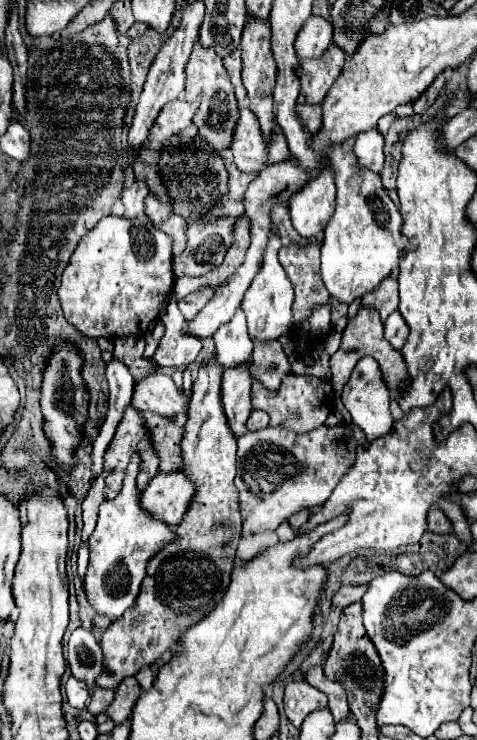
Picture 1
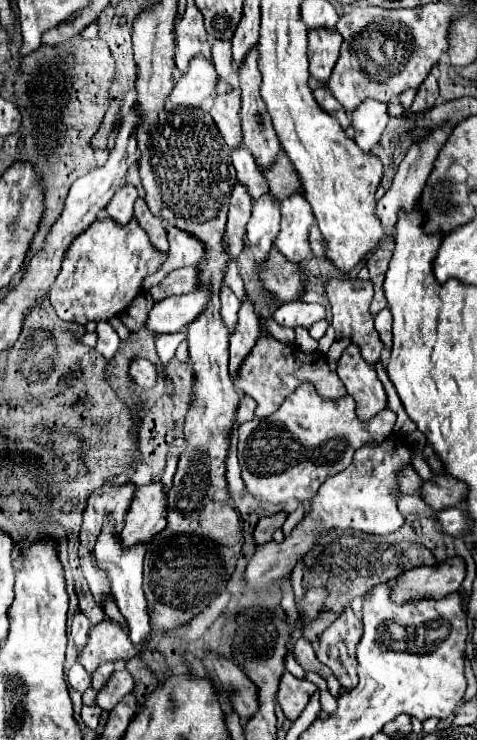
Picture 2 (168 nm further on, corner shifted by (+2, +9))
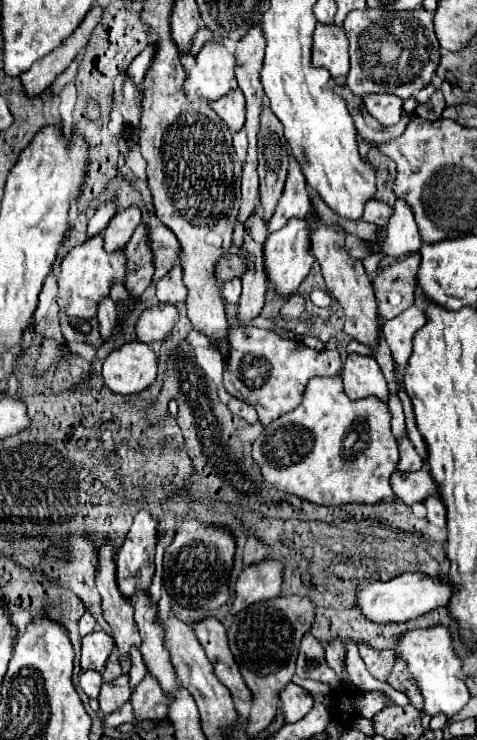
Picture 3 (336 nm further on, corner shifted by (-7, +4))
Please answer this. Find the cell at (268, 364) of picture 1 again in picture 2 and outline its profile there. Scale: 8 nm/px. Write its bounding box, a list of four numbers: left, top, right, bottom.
[224,259,244,299]

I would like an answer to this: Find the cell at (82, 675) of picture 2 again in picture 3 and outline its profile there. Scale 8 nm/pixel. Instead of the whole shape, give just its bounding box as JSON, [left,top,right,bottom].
[79,672,103,698]

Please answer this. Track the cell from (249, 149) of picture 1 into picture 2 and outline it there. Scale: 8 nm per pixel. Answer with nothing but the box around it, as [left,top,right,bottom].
[210,89,242,147]

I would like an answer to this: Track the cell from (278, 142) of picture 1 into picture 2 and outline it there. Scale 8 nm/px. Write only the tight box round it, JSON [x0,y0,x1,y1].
[264,153,302,201]

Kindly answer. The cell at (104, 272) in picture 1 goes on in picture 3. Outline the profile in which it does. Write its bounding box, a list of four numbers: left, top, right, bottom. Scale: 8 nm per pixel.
[57,236,127,320]

